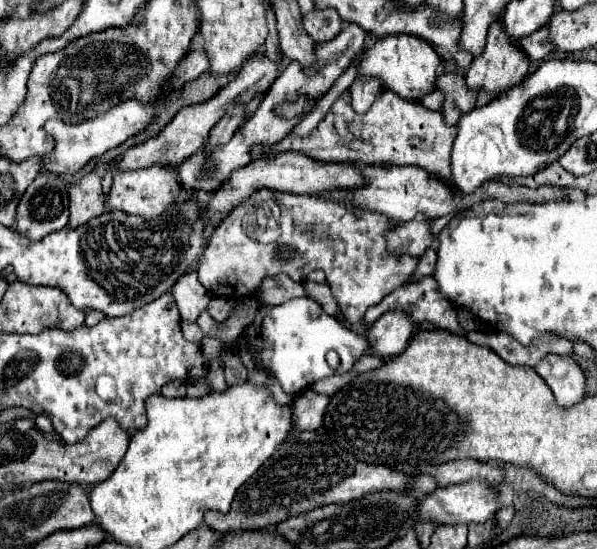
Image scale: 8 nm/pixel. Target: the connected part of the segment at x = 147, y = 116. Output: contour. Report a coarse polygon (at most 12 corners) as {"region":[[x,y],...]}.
{"region":[[125,100],[65,124],[49,120],[51,174],[75,174],[153,120],[155,104]]}

